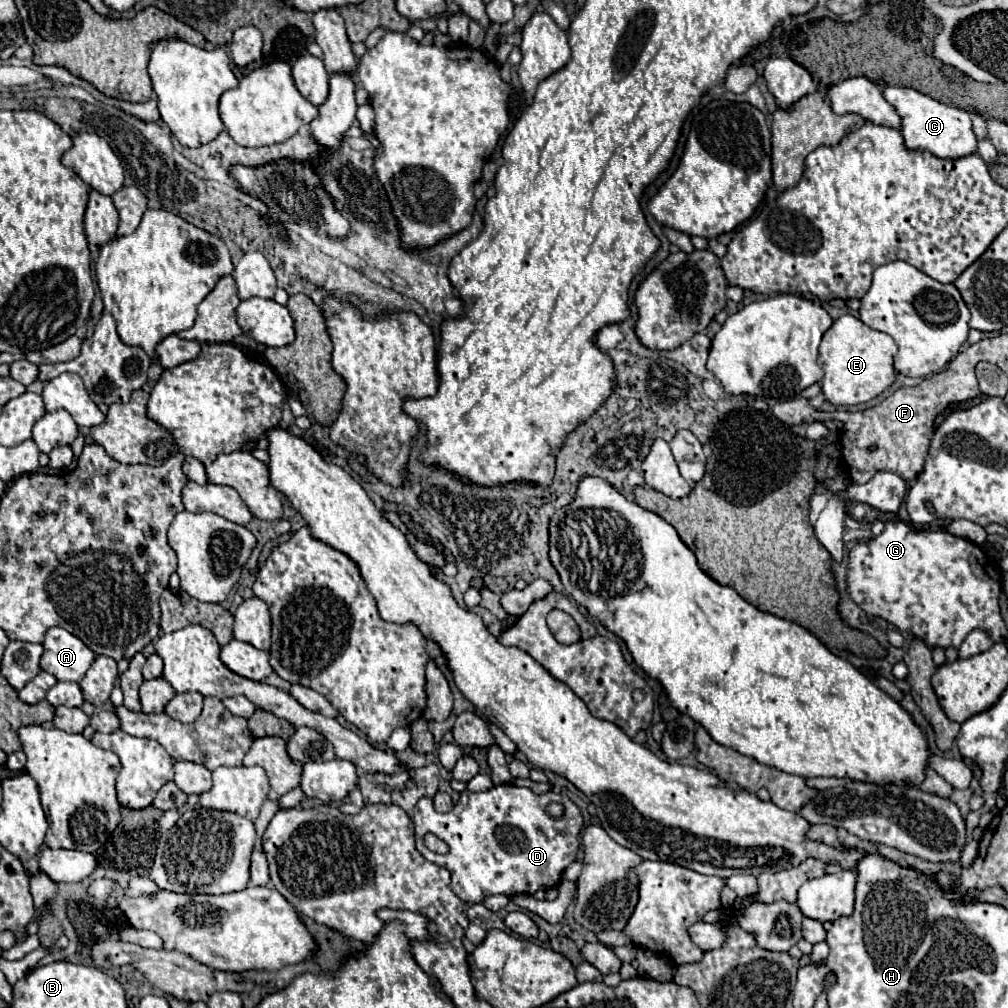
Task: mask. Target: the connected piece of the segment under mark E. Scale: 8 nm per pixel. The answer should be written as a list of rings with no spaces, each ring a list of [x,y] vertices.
[[[851,314],[837,318],[833,326],[823,334],[823,342],[819,346],[819,366],[825,374],[821,380],[821,390],[825,398],[833,406],[851,406],[873,400],[895,382],[895,354],[897,344],[889,334],[865,326]]]

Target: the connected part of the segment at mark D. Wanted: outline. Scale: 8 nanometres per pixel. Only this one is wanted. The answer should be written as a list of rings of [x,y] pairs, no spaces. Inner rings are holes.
[[[509,782],[509,784],[493,786],[491,790],[485,790],[485,792],[469,792],[469,790],[463,790],[463,792],[459,794],[459,802],[457,802],[457,804],[453,806],[453,810],[447,812],[447,814],[437,812],[437,810],[433,808],[433,802],[431,802],[429,798],[421,798],[421,800],[417,802],[417,806],[415,806],[413,822],[415,822],[417,850],[419,850],[429,862],[447,868],[447,870],[451,872],[451,888],[453,888],[453,892],[455,892],[463,902],[471,902],[471,904],[475,904],[475,902],[483,902],[487,896],[493,896],[493,894],[503,894],[503,896],[509,896],[509,898],[513,898],[513,896],[517,896],[517,894],[529,894],[529,896],[531,896],[531,894],[535,894],[535,892],[541,890],[541,888],[547,890],[547,888],[557,886],[559,880],[561,880],[561,872],[563,872],[571,862],[577,860],[577,852],[579,852],[579,832],[583,830],[583,814],[581,814],[581,810],[577,808],[577,804],[571,802],[567,796],[561,796],[561,794],[555,794],[555,792],[549,792],[549,794],[535,794],[535,792],[531,792],[529,788],[519,788],[519,786],[511,784],[511,782]],[[553,800],[555,800],[555,802],[561,802],[561,804],[565,806],[565,814],[563,814],[559,820],[553,820],[553,818],[545,812],[545,806],[547,806],[549,802],[553,802]],[[427,832],[431,832],[431,834],[435,834],[437,838],[441,838],[441,840],[449,846],[449,854],[441,856],[441,854],[431,852],[431,850],[425,846],[425,842],[423,842],[423,838],[425,838]]]

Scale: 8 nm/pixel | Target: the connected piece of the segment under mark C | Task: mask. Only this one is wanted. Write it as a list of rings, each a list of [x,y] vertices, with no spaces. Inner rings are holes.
[[[883,88],[883,96],[889,104],[893,104],[903,118],[901,134],[905,138],[907,148],[911,150],[929,150],[937,158],[963,158],[977,152],[977,138],[971,126],[971,114],[963,108],[941,104],[913,88]]]

